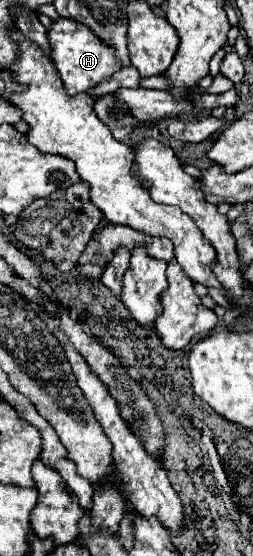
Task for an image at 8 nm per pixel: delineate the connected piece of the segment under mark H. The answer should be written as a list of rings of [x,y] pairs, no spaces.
[[[65,18],[55,20],[47,30],[47,36],[51,44],[51,60],[69,94],[89,92],[97,82],[109,78],[113,72],[119,70],[113,48],[101,44],[101,40],[97,40],[97,36],[89,32],[89,28],[85,28],[83,24],[77,24],[75,20],[65,20]]]

